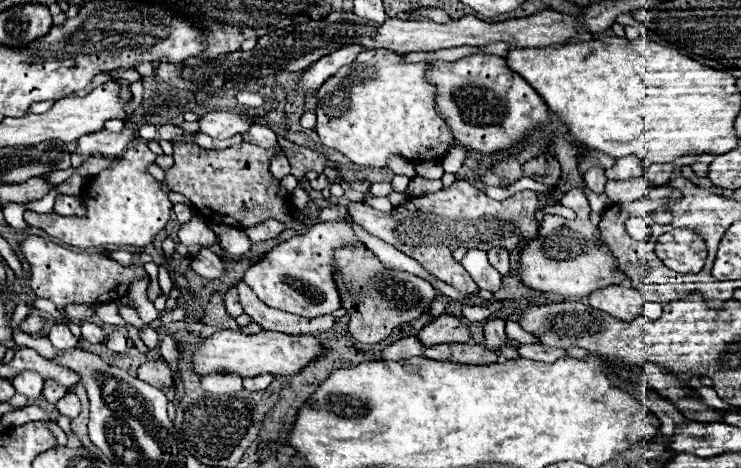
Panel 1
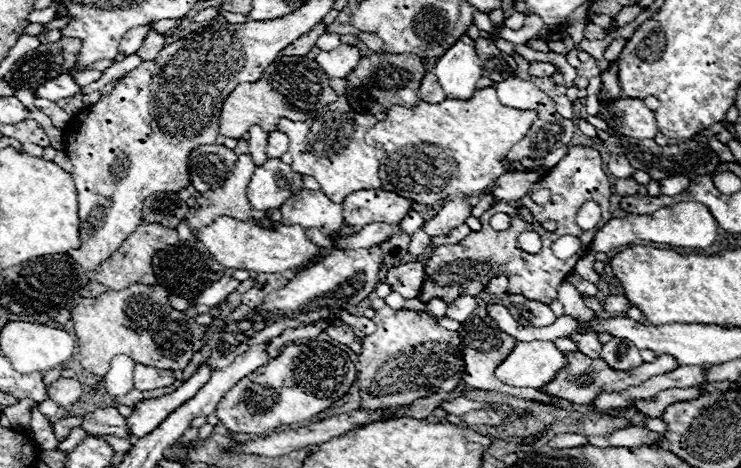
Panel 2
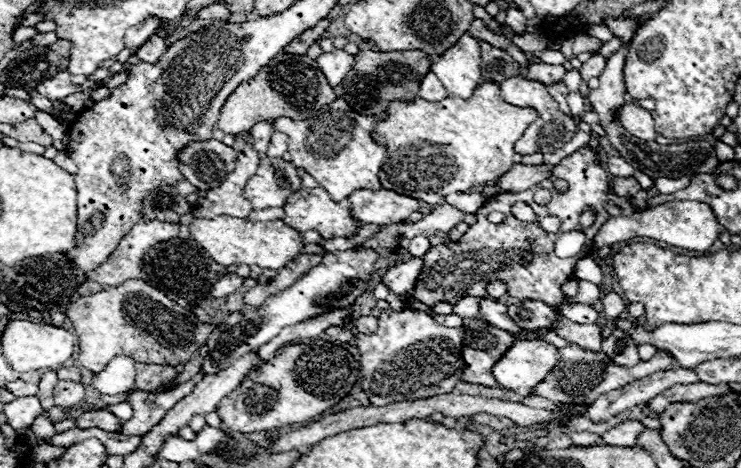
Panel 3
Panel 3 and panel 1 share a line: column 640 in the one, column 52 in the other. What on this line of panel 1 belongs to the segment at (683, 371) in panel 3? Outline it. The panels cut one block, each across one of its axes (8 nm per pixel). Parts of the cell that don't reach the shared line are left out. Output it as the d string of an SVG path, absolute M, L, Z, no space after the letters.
M46 380L44 382L44 387L42 390L42 395L50 404L56 404L62 396L66 396L68 394L68 388L66 386L60 386L58 382L54 382L54 380Z

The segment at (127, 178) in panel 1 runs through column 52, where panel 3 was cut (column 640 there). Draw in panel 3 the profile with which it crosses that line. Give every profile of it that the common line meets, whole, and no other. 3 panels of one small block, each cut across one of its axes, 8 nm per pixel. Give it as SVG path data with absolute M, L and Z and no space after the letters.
M676 200L676 202L668 202L668 204L660 204L656 208L650 208L646 212L634 212L632 216L616 216L616 218L608 218L596 238L594 238L594 248L604 248L604 246L614 246L620 244L624 240L636 238L636 236L648 236L660 242L666 242L670 246L678 246L678 248L686 248L686 250L698 250L698 252L706 252L720 234L720 224L712 212L710 206L702 204L702 202L688 202L688 200Z

